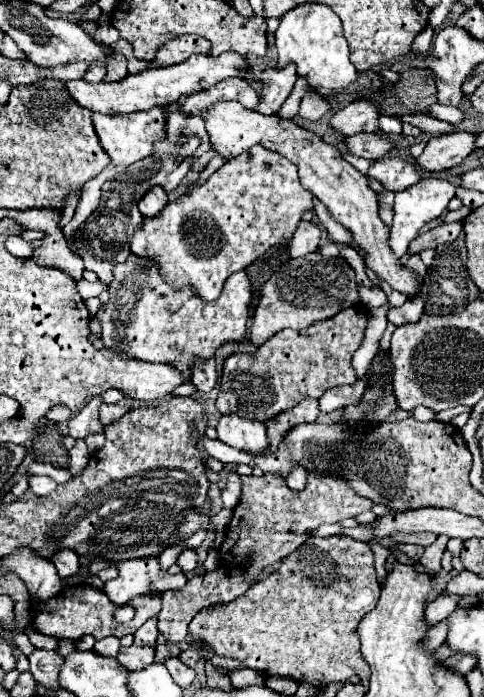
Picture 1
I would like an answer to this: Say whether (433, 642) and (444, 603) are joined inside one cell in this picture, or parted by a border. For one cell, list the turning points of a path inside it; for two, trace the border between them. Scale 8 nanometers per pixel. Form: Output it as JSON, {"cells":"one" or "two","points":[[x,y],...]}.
{"cells":"two","points":[[432,626],[436,626],[439,622],[441,622],[441,620],[448,619]]}

